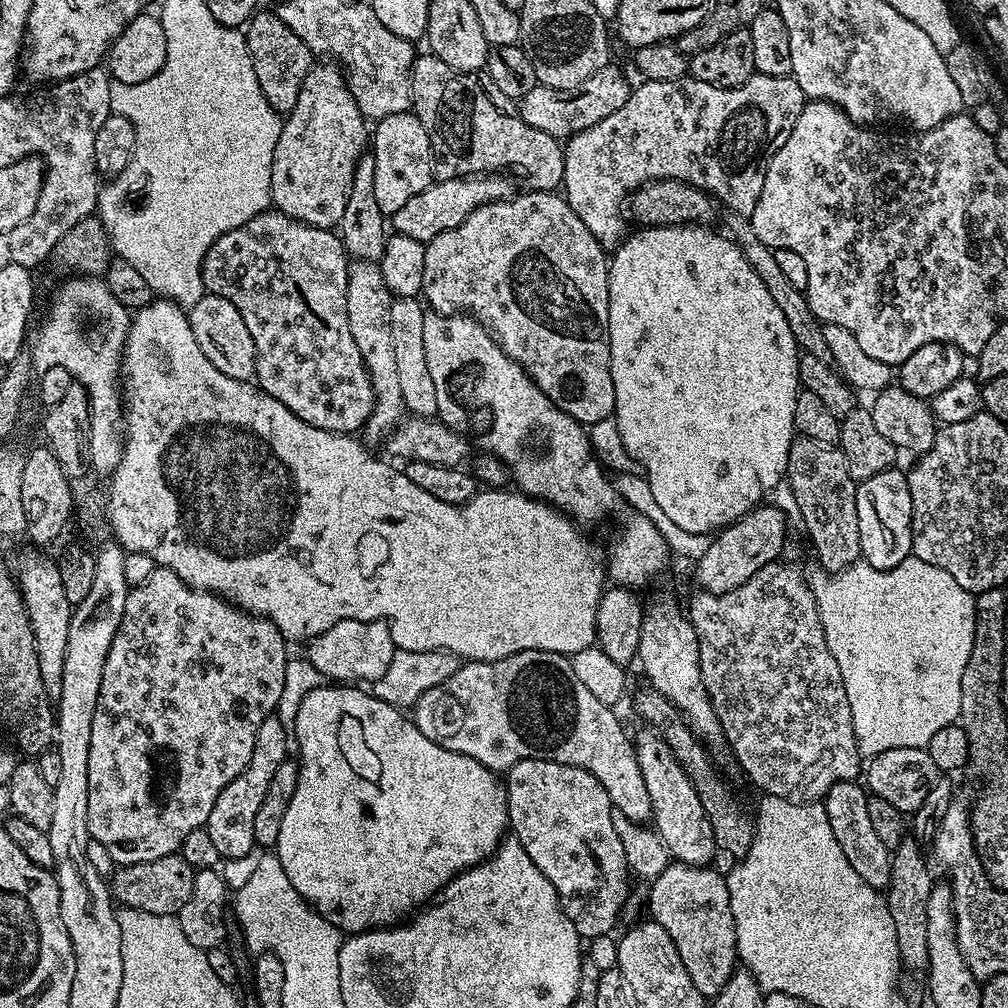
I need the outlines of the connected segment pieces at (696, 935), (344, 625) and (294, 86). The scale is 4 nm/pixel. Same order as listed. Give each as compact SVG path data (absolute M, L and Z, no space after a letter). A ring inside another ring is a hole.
M711 867L699 868L692 872L692 880L680 880L680 920L672 920L672 935L674 946L678 947L678 954L692 975L694 986L706 998L715 998L726 986L738 964L735 934L738 925L734 917L728 913L728 900L730 901L730 888L725 877L711 872ZM696 924L712 924L712 928L696 928ZM720 932L720 936L716 936Z
M343 620L330 630L323 632L321 636L313 636L307 641L306 659L315 666L323 677L332 676L353 676L353 681L371 682L382 678L386 674L386 668L398 651L392 629L383 620Z
M272 10L257 11L246 25L246 35L254 74L258 74L262 90L272 101L272 108L281 114L291 112L298 102L298 90L314 63L314 54L306 42L302 42L302 38L298 38L298 34L294 34L294 30L290 30L290 26L286 26L286 22L282 22L282 18L278 18Z

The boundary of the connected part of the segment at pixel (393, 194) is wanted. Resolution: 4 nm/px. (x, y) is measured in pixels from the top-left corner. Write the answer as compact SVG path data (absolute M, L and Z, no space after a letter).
M411 111L390 114L375 121L370 132L370 154L374 158L374 199L378 202L378 210L385 214L402 210L402 205L410 202L414 194L422 194L422 190L426 190L434 182L430 134L426 134L426 126L422 126L422 122Z

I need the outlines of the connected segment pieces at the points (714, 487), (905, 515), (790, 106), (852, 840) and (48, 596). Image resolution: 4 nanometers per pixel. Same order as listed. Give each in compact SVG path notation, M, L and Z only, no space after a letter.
M675 224L674 226L664 226L663 228L644 226L636 231L640 232L634 233L635 231L633 231L611 253L608 266L608 289L610 290L610 298L608 299L608 341L610 342L610 374L614 378L614 398L616 399L616 410L614 413L616 432L620 435L621 446L628 451L629 458L637 464L635 467L639 469L644 479L647 480L650 486L650 494L654 494L654 499L658 502L658 507L665 512L666 518L670 518L670 522L674 522L674 526L682 526L682 530L690 530L694 534L715 534L721 528L727 528L729 524L733 524L735 520L741 520L747 512L751 512L753 508L763 501L760 499L767 492L768 495L775 493L785 479L788 470L788 455L790 454L790 446L794 439L794 429L796 427L794 422L794 402L796 401L797 392L801 391L802 388L800 382L802 361L800 361L799 354L796 353L796 336L792 333L792 328L788 325L788 320L784 317L784 312L780 309L779 302L772 297L772 292L768 289L767 282L752 269L752 264L744 257L743 250L735 248L726 237L715 236L714 233L710 232L712 230L709 227L695 224Z
M893 466L882 470L882 474L874 474L874 478L861 480L856 486L860 555L863 563L874 566L879 572L890 570L912 556L912 495L907 475L898 469L899 467Z
M753 74L745 84L737 88L719 88L718 86L710 86L710 82L702 82L691 78L675 80L674 82L644 80L640 82L637 88L635 85L629 91L626 102L622 102L622 106L618 110L614 110L614 114L609 114L606 118L602 118L602 122L594 122L594 126L590 126L581 132L573 132L571 136L567 137L566 143L563 145L564 183L562 185L562 195L567 200L570 210L574 210L574 214L582 222L582 226L586 226L589 234L605 250L615 249L625 239L626 233L629 231L629 221L627 219L624 221L620 217L623 212L625 215L626 201L643 184L652 184L655 180L680 180L684 184L692 184L701 192L708 193L713 201L719 202L721 205L724 203L730 211L737 212L738 215L744 216L744 218L750 218L754 214L754 206L758 206L758 194L762 194L762 182L766 182L766 169L770 158L774 158L774 154L778 154L778 150L782 150L786 138L790 138L790 130L794 130L794 122L798 122L805 103L806 97L802 86L798 86L798 82L792 75L762 76Z
M856 780L838 782L830 786L830 790L823 798L826 818L830 818L830 830L834 830L834 838L838 838L838 846L842 846L842 854L846 854L846 862L866 886L877 890L887 889L892 880L893 853L878 838L874 830L874 822L870 822L869 793L863 783Z
M36 554L27 556L18 572L18 586L28 611L28 620L34 630L38 650L39 673L42 674L43 688L51 703L59 703L62 692L62 669L65 666L66 643L70 634L70 618L74 605L63 591L59 563Z

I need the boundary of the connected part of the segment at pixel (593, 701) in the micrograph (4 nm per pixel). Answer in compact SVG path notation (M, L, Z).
M522 650L518 654L510 654L501 660L474 660L461 663L457 672L448 679L447 684L439 688L426 690L426 694L422 694L422 698L418 698L418 702L411 709L410 719L418 726L418 730L422 730L422 734L426 734L426 738L430 738L430 742L434 742L446 750L454 750L458 754L466 754L470 758L482 762L484 766L492 769L497 774L507 773L509 768L513 768L515 764L523 760L553 760L566 766L578 766L582 770L594 774L594 778L598 778L598 782L602 782L606 794L612 800L613 809L620 816L621 814L624 815L623 819L625 821L651 821L652 807L650 806L650 793L646 790L646 778L642 778L642 770L638 766L638 758L636 757L633 741L630 739L630 732L628 736L623 722L612 712L615 711L609 705L598 702L598 698L594 698L594 694L590 694L590 690L586 690L586 686L582 686L582 682L578 682L578 674L574 674L572 662L569 657L559 656L556 652Z

